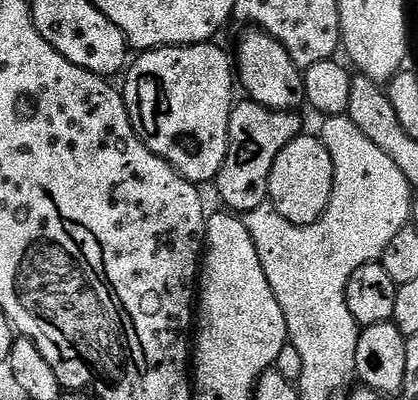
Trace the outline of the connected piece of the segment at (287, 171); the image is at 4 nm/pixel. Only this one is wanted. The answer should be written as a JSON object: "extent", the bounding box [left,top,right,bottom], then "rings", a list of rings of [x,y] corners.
{"extent":[269,134,334,224],"rings":[[[303,134],[288,142],[270,171],[269,203],[293,224],[311,224],[320,219],[332,198],[334,163],[317,135]]]}

